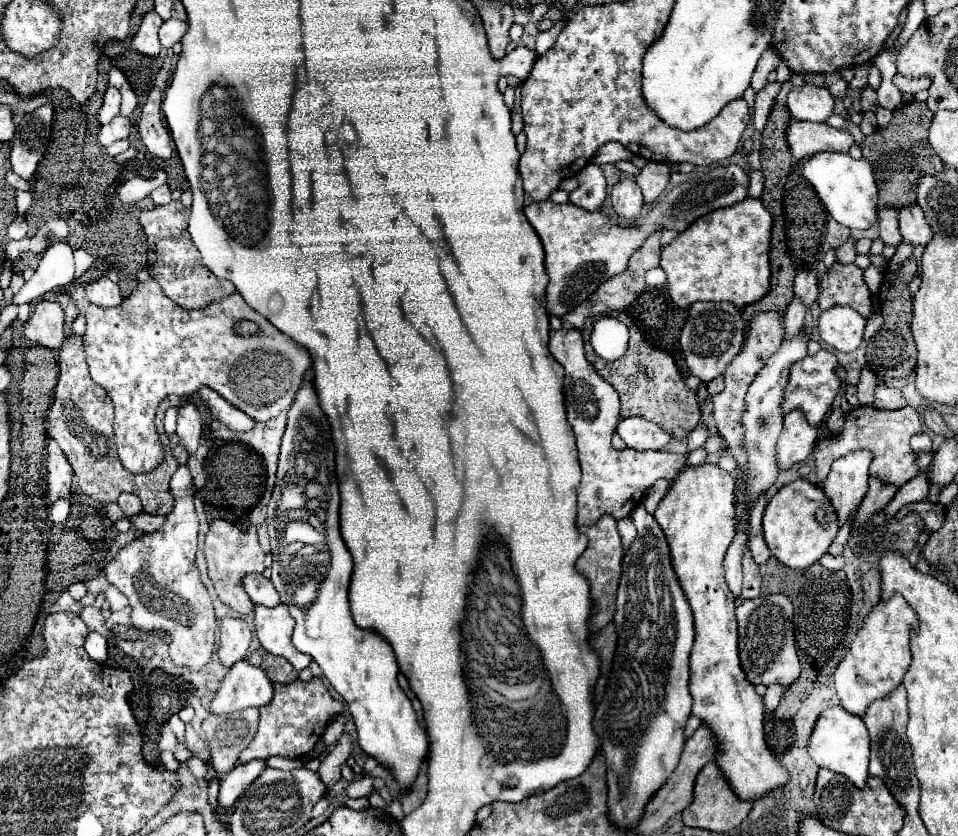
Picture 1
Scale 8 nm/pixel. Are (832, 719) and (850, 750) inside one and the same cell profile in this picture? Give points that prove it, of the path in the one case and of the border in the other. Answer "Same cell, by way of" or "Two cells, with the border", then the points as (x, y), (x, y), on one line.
Same cell, by way of (835, 737)

